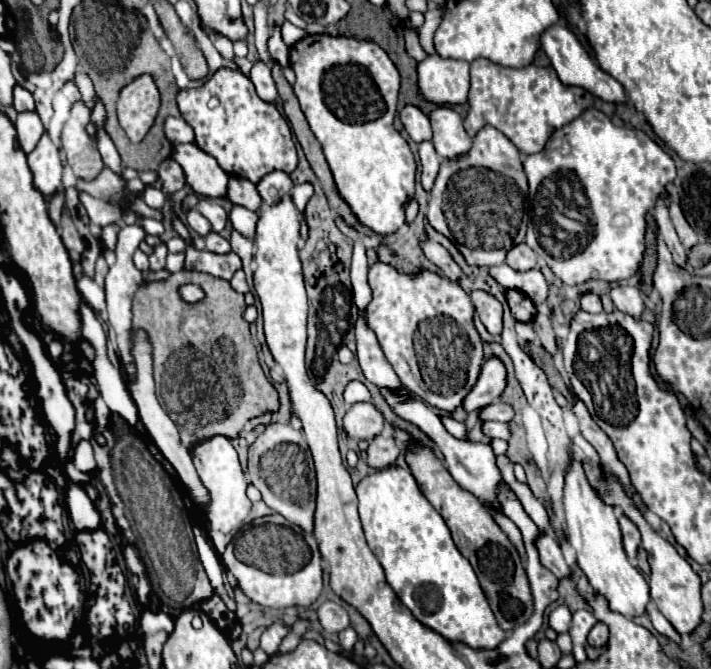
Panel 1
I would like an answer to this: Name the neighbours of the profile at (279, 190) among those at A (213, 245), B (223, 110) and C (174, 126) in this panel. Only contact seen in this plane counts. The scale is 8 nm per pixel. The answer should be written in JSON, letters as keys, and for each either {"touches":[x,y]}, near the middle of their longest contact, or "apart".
{"A":"apart","B":{"touches":[273,171]},"C":"apart"}

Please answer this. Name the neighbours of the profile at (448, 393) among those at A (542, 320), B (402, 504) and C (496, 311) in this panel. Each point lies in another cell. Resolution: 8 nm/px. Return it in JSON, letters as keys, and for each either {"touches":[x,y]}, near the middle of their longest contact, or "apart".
{"A":"apart","B":"apart","C":{"touches":[472,303]}}

